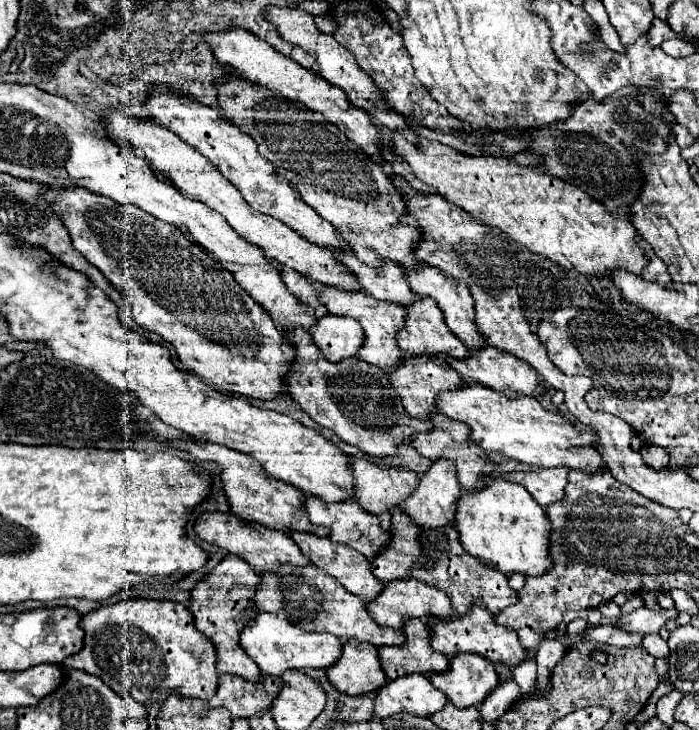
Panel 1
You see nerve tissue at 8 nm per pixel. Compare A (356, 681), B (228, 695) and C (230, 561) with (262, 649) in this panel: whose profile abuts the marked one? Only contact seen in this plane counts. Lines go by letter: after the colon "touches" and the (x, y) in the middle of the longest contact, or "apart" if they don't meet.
A: touches (337, 658)
B: touches (270, 674)
C: touches (243, 649)

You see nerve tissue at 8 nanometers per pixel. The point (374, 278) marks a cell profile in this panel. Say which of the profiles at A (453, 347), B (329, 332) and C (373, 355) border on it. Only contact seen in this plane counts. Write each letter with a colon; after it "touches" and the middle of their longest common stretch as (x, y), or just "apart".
A: touches (412, 301)
B: apart
C: touches (382, 299)

